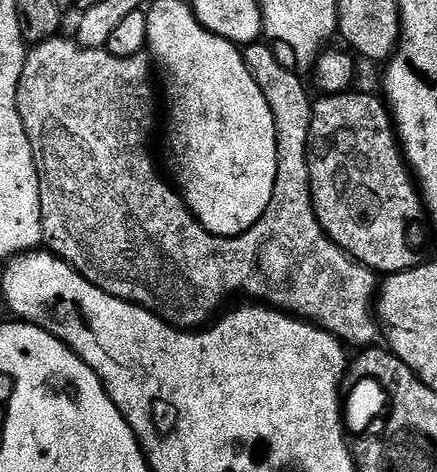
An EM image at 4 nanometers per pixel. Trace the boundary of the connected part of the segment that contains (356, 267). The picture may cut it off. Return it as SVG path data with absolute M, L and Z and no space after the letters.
M55 38L45 40L33 45L26 53L24 70L20 74L20 86L16 94L16 106L20 110L20 122L24 122L24 130L32 142L32 154L38 171L38 185L40 186L40 210L42 211L42 238L45 247L54 255L58 256L66 264L70 264L92 286L104 290L121 300L131 300L149 312L155 312L169 324L183 330L198 330L209 325L215 319L218 307L229 298L233 292L246 291L247 297L258 302L265 302L271 308L277 308L297 316L310 323L318 325L326 332L338 337L343 344L353 346L355 349L365 350L377 345L380 340L380 325L376 315L376 297L380 287L379 273L374 272L368 266L353 260L352 257L320 226L320 222L314 213L314 203L310 193L310 175L308 174L308 134L310 133L310 109L312 107L312 96L306 93L302 80L297 76L299 73L293 67L285 68L283 57L274 53L273 47L266 42L255 42L245 45L244 55L246 65L256 78L256 86L264 94L264 98L270 102L270 109L274 111L274 125L278 131L278 173L276 174L276 186L272 194L272 202L268 202L268 210L240 236L214 236L203 226L190 212L190 207L183 200L181 192L174 187L173 183L165 175L158 173L154 165L154 156L150 153L150 139L154 136L154 84L150 81L150 68L152 72L152 60L145 51L138 52L134 56L113 56L111 52L100 48L84 48L77 39L62 40Z

